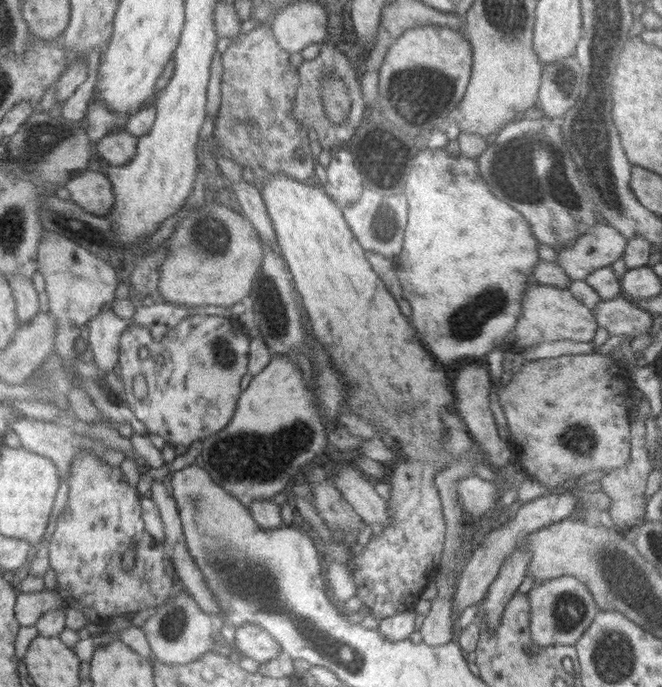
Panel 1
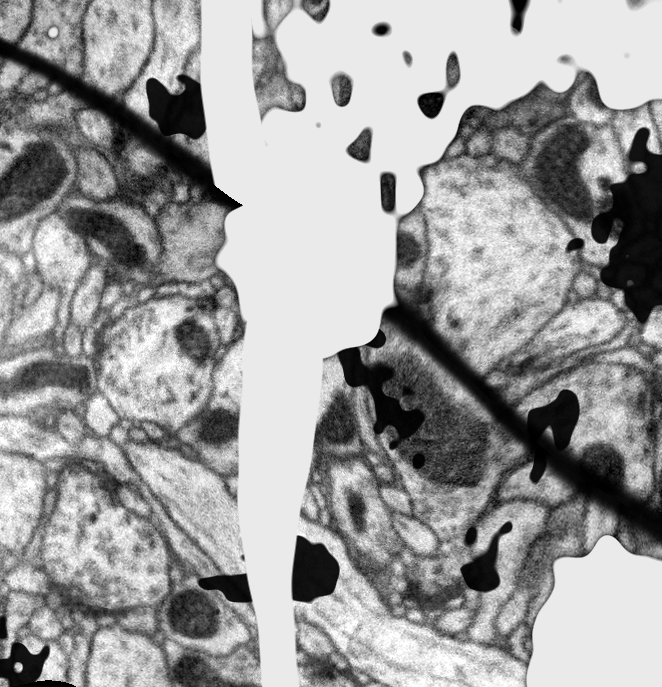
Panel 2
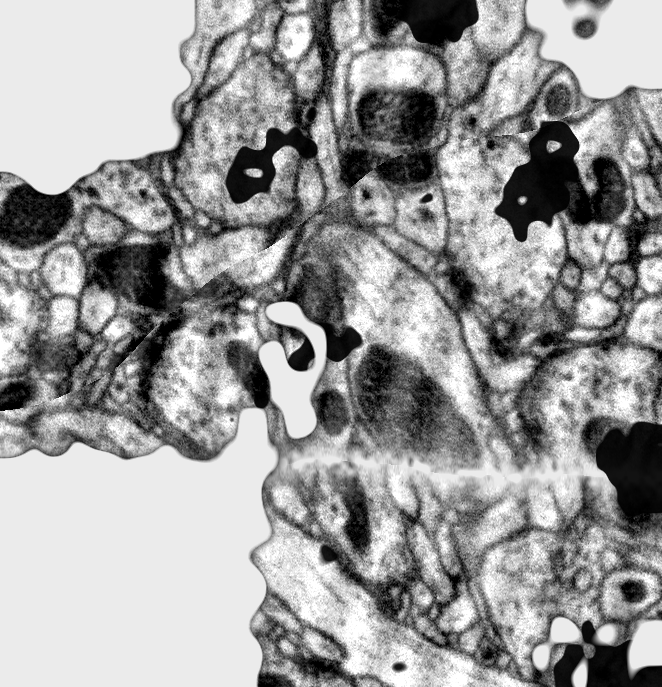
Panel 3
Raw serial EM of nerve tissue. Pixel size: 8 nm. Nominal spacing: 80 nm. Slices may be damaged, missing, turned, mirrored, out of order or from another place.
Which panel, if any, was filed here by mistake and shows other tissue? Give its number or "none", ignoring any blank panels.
none

